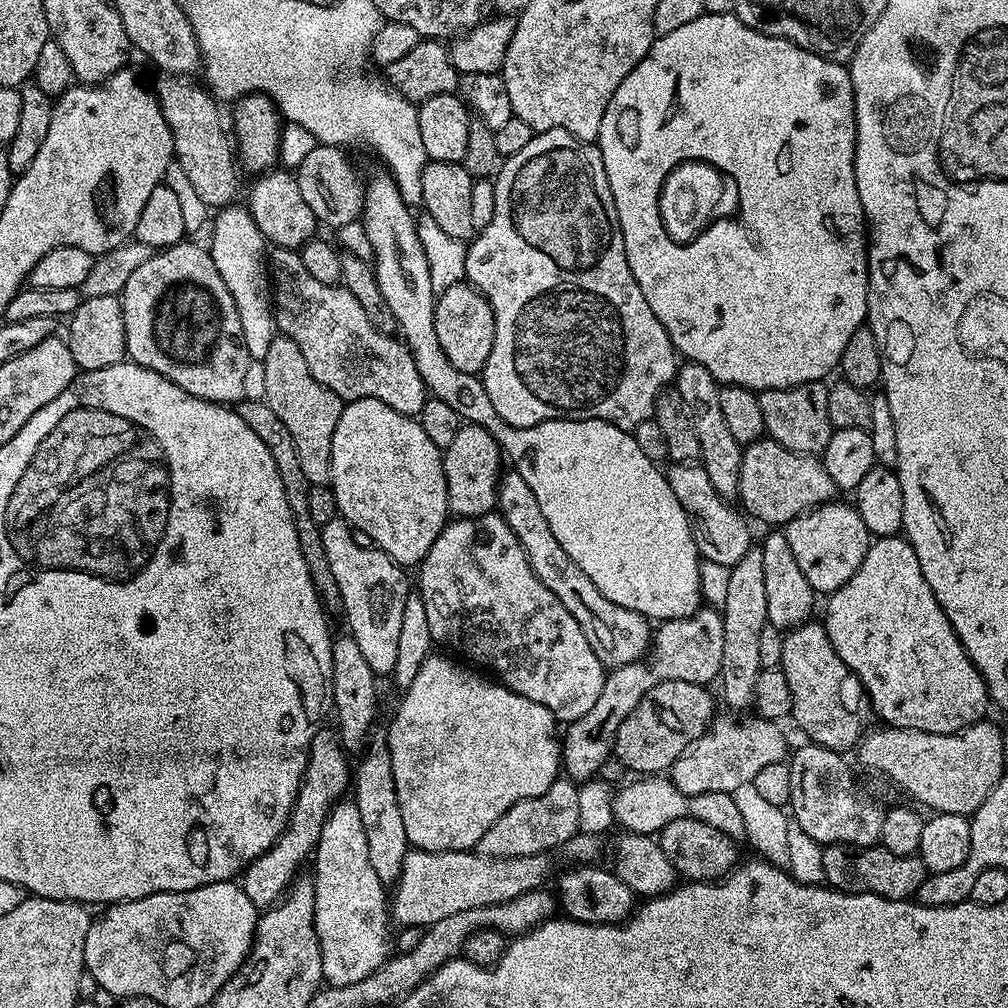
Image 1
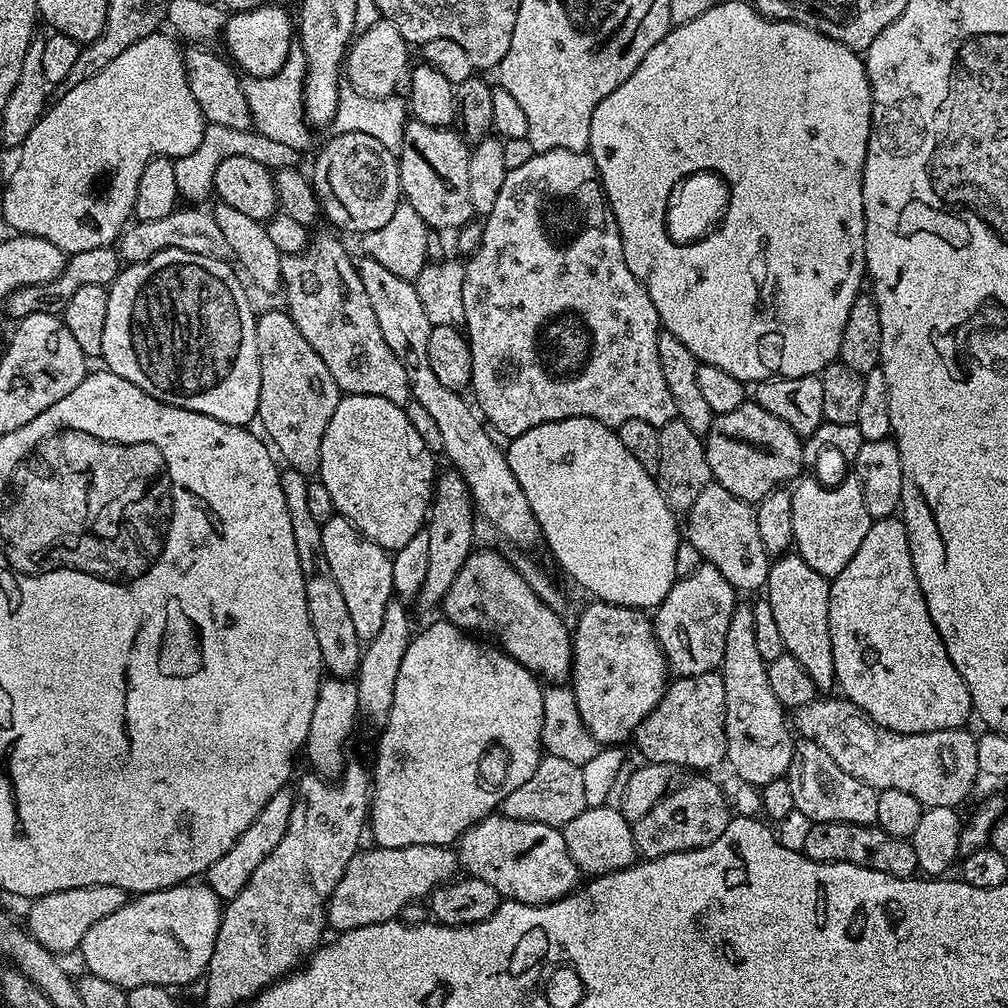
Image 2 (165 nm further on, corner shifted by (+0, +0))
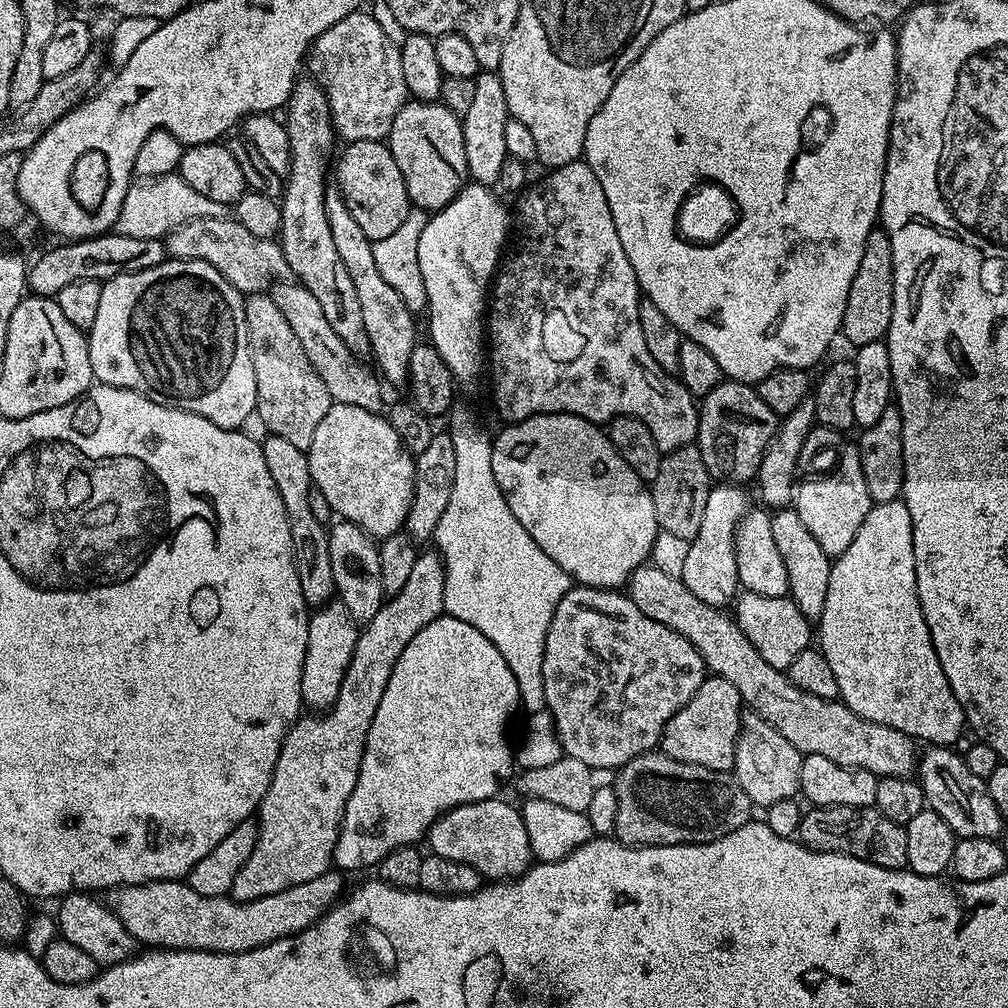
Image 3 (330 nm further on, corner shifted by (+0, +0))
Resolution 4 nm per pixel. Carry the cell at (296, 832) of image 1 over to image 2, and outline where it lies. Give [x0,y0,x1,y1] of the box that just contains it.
[206,787,293,901]

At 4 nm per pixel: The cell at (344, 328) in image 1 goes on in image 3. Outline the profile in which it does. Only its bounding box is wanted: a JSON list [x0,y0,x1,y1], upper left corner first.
[278,79,369,354]

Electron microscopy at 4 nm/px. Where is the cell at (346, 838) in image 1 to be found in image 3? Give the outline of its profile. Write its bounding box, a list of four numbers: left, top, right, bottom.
[300,602,357,710]

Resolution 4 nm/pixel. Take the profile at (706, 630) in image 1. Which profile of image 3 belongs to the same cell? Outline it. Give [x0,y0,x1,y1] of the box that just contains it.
[678,483,750,609]

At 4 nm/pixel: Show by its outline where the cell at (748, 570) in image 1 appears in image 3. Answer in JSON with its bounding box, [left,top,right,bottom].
[732,710,802,806]

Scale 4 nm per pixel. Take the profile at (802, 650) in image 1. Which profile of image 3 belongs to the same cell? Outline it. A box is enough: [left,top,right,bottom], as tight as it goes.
[770,507,832,622]

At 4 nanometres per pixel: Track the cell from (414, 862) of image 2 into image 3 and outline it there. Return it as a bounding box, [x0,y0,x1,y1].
[102,871,345,956]

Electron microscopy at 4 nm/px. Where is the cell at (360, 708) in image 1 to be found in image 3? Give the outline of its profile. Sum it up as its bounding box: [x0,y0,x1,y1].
[260,434,336,606]

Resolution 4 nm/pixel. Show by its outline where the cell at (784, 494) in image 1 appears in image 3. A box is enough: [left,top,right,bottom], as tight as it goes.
[695,378,776,485]

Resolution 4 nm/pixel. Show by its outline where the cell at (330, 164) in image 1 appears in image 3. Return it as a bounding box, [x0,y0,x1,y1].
[334,140,410,242]

